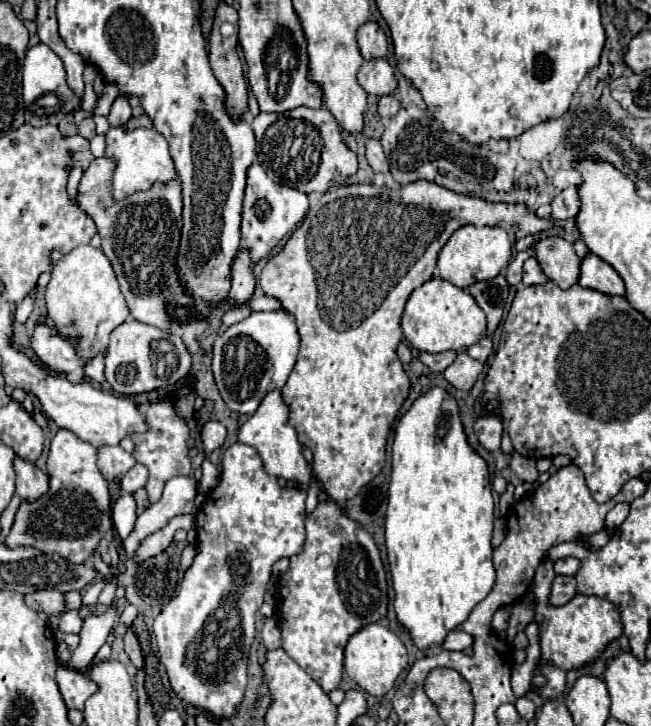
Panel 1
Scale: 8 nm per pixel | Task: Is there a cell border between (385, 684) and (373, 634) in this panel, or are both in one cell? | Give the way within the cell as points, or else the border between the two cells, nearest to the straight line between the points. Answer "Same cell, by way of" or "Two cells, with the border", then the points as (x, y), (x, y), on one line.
Same cell, by way of (383, 679)

